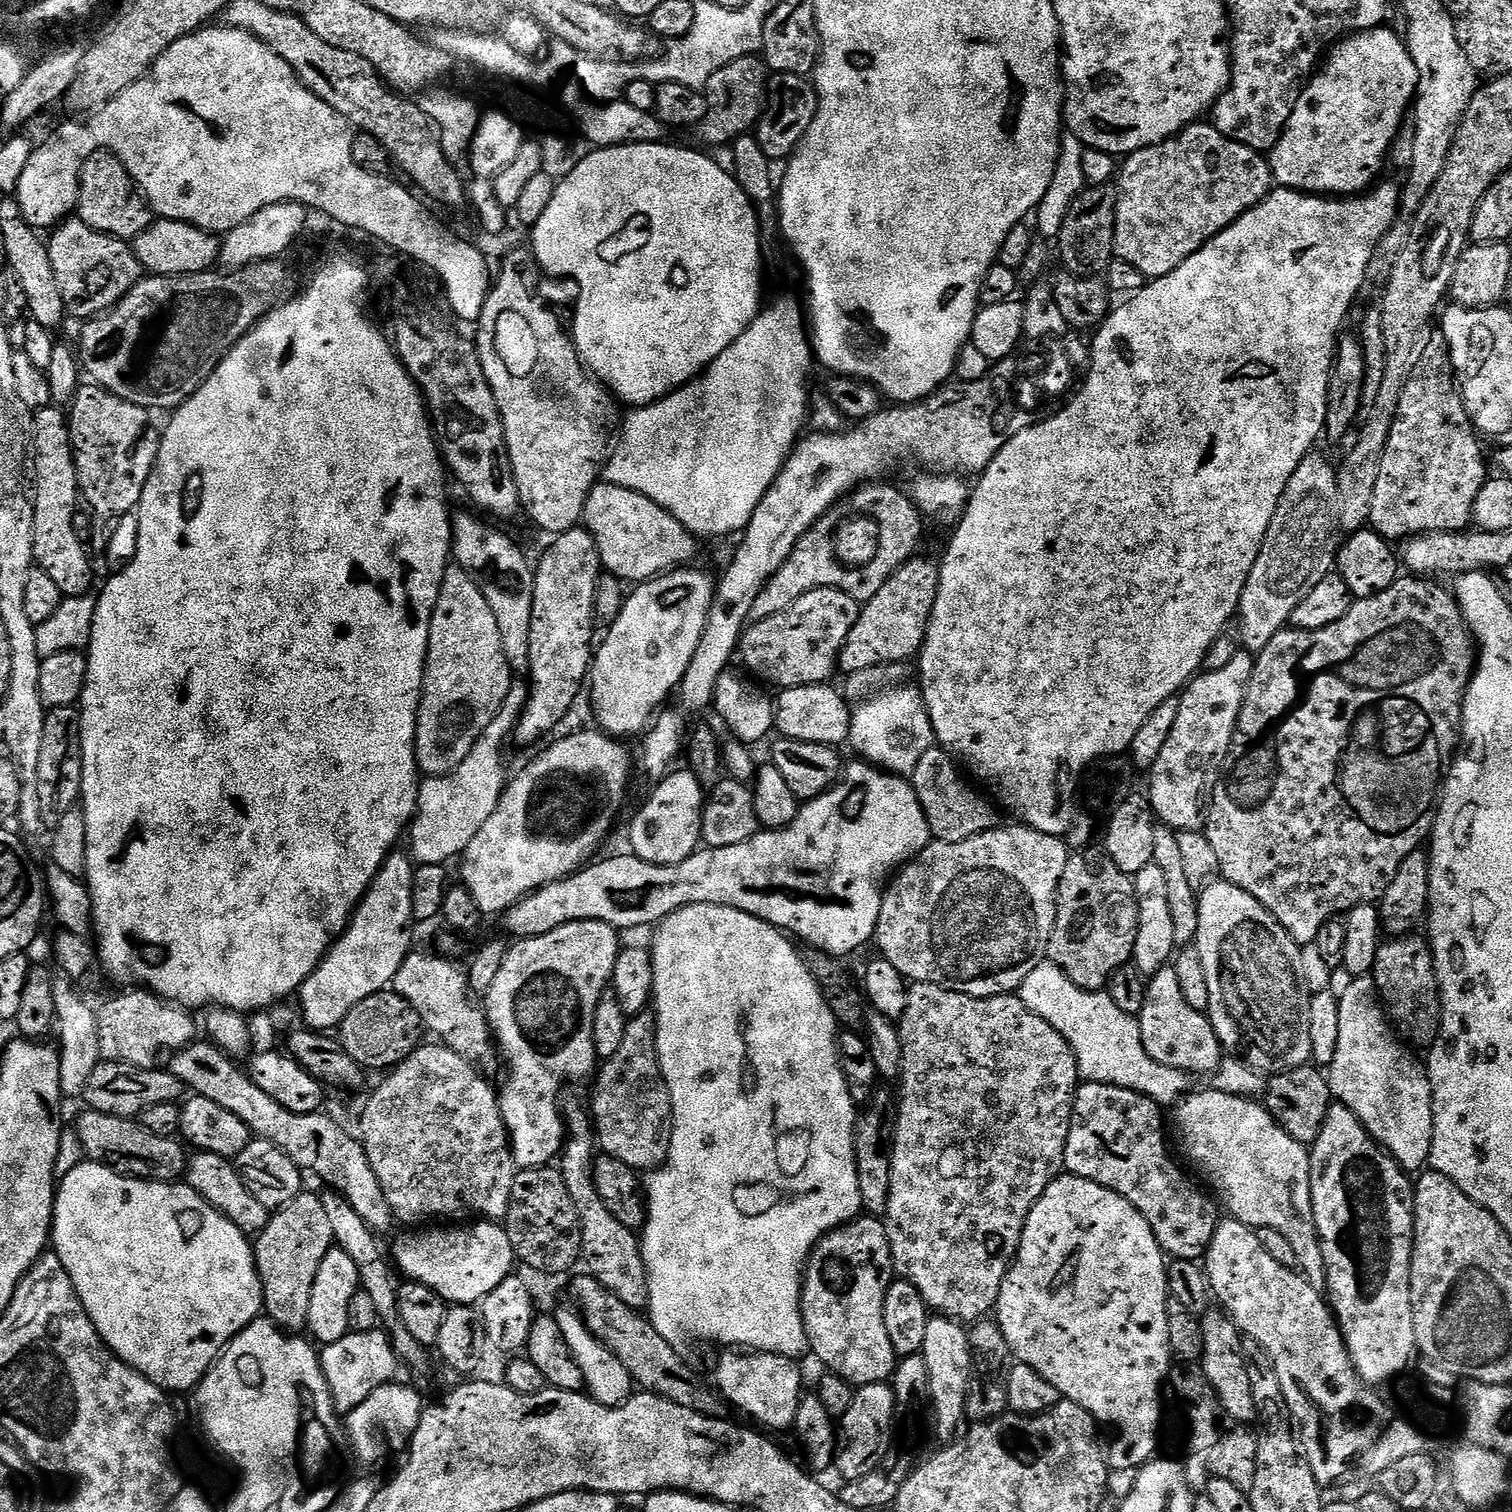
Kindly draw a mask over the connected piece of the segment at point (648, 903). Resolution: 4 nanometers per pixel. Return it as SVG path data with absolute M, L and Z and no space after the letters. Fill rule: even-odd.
M867 762L856 763L860 764L852 764L849 768L847 765L843 769L840 779L828 791L822 793L818 798L807 801L794 818L794 822L790 822L790 826L775 830L757 830L753 836L746 838L746 842L738 842L738 846L722 846L721 848L704 846L690 858L686 858L686 862L678 862L677 864L651 864L631 854L612 856L609 860L597 859L595 862L581 868L579 872L574 872L571 876L565 876L563 880L555 880L554 883L547 884L545 888L540 888L537 892L531 892L529 896L525 896L523 900L520 900L507 912L503 913L504 928L509 932L507 935L512 938L541 936L542 934L550 934L550 930L558 930L558 926L563 924L582 922L583 920L606 922L617 930L644 928L647 924L652 924L651 926L659 925L660 921L670 914L674 914L679 908L685 908L691 904L713 904L714 906L730 906L734 910L742 910L754 918L763 920L765 924L772 924L775 928L791 934L797 941L805 940L803 943L809 948L816 948L820 952L828 952L831 956L837 958L845 958L844 956L858 951L867 940L869 943L875 937L878 914L884 901L886 881L893 875L894 870L907 864L908 861L916 859L916 855L924 848L927 848L932 840L932 831L928 829L926 814L914 794L911 783L905 777L883 771Z

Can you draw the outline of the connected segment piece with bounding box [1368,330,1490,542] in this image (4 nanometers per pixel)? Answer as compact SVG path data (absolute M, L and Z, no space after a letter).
M1432 331L1427 333L1422 358L1418 366L1414 366L1414 374L1410 382L1406 382L1406 390L1402 390L1402 402L1398 402L1398 414L1394 418L1394 426L1390 426L1390 438L1378 466L1374 502L1370 502L1368 524L1371 531L1389 542L1403 542L1424 532L1465 531L1473 523L1472 507L1490 476L1484 465L1484 452L1480 449L1481 437L1472 426L1456 382L1448 343L1443 332Z

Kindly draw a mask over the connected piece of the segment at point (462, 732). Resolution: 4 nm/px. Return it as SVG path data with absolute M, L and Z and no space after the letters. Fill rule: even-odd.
M448 567L430 622L428 657L424 663L424 689L416 723L416 766L425 777L456 772L458 766L466 762L466 754L474 750L474 742L482 738L482 730L494 722L494 714L501 710L513 681L512 667L502 650L498 621L494 618L494 610L490 610L490 602L486 602L484 588L470 574L466 574L466 570Z

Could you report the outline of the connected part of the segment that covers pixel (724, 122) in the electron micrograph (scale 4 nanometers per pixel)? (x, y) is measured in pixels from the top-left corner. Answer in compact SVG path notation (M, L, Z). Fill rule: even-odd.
M759 55L734 58L730 66L722 66L722 70L716 71L702 90L708 103L708 113L704 121L696 125L694 135L704 144L725 146L749 135L760 121L769 75L770 69Z

